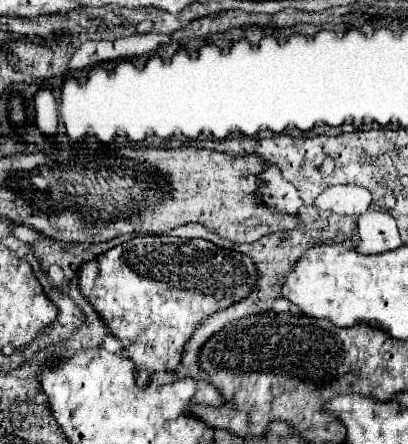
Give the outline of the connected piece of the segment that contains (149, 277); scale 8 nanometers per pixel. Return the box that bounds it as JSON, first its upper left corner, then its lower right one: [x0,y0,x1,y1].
[79,236,257,386]

